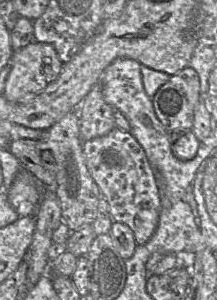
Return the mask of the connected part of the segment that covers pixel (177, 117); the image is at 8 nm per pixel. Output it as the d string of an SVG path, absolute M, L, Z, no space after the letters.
M187 66L171 75L151 97L156 116L169 132L192 130L196 108L201 100L200 79L198 73Z

